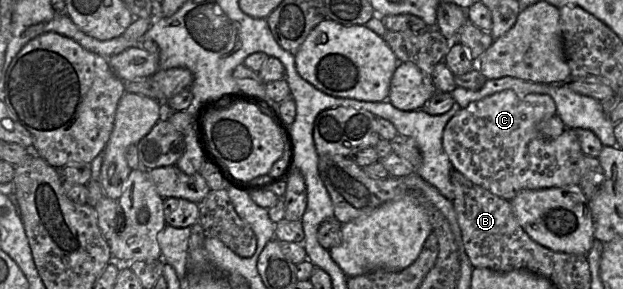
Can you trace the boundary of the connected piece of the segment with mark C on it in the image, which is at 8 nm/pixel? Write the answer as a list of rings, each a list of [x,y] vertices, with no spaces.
[[[503,90],[471,102],[455,114],[443,130],[443,148],[454,170],[462,173],[474,184],[508,201],[524,189],[537,190],[579,185],[581,159],[583,160],[584,153],[575,130],[566,128],[552,141],[544,141],[537,132],[537,124],[555,114],[556,105],[549,95],[537,93],[520,95],[513,90]]]

